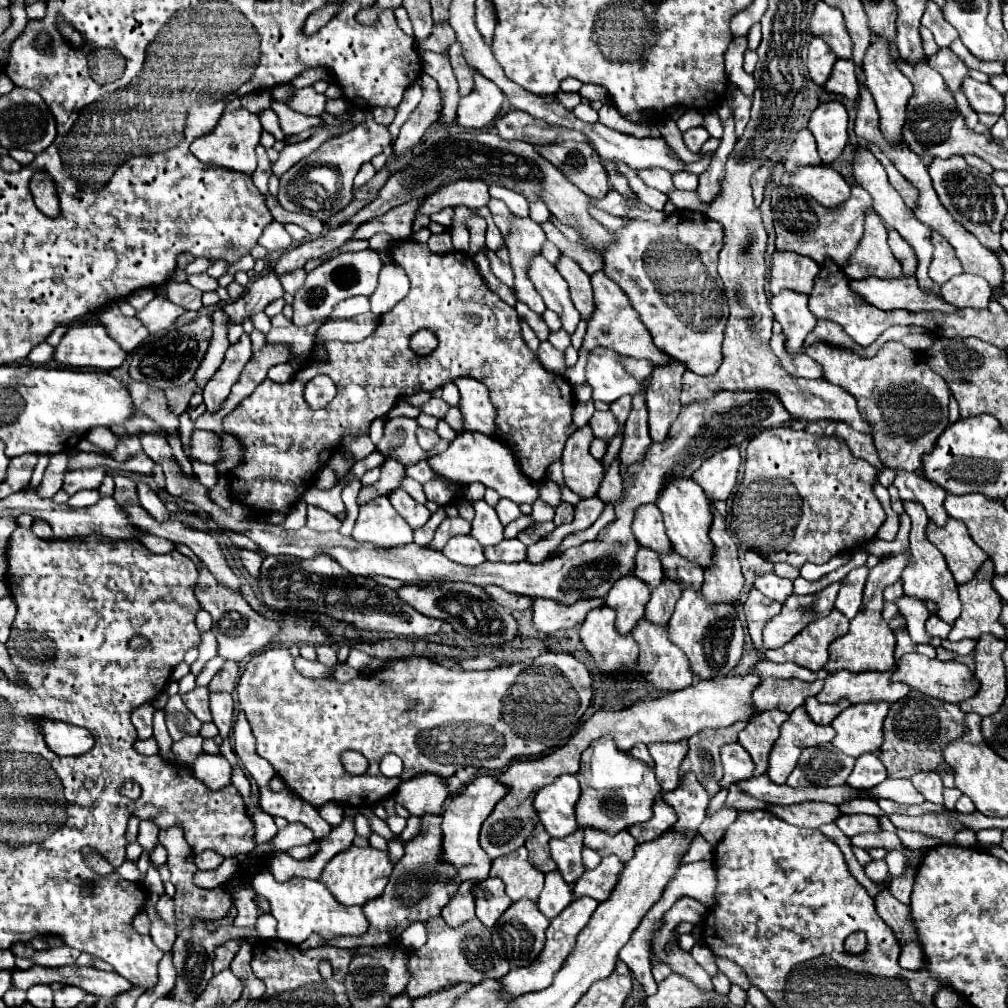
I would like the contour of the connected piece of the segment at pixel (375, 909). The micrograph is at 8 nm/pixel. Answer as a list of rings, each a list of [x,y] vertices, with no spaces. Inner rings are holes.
[[[425,815],[421,817],[421,835],[415,837],[413,841],[405,843],[405,855],[403,859],[393,867],[391,881],[387,883],[387,889],[383,891],[381,897],[375,901],[369,901],[363,905],[365,917],[369,921],[369,931],[361,937],[351,937],[351,939],[333,939],[331,943],[325,943],[317,935],[313,935],[309,941],[299,945],[301,949],[309,947],[319,947],[319,945],[333,945],[333,947],[359,947],[359,945],[389,945],[391,941],[397,941],[401,933],[415,921],[427,921],[429,917],[439,917],[443,905],[451,897],[455,897],[457,887],[461,885],[459,881],[451,881],[451,865],[439,863],[439,845],[443,845],[443,831],[439,829],[441,825],[441,815]]]

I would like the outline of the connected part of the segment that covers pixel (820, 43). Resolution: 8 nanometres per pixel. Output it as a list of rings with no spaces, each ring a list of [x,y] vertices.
[[[813,37],[809,43],[807,71],[815,85],[825,85],[835,61],[837,61],[837,55],[831,51],[831,47],[821,37]]]

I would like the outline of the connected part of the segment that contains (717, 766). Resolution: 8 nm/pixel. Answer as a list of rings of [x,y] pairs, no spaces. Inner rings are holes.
[[[735,723],[731,727],[721,727],[721,729],[703,729],[701,733],[693,735],[689,739],[689,753],[683,759],[681,773],[679,777],[685,777],[687,773],[695,773],[699,781],[703,781],[703,787],[711,797],[715,797],[721,791],[719,781],[723,779],[723,763],[721,763],[721,753],[719,749],[725,743],[737,741],[737,733],[745,727],[747,723]]]

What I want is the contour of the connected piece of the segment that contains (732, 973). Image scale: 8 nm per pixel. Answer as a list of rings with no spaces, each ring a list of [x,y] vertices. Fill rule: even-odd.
[[[721,959],[721,961],[717,961],[717,967],[719,967],[719,971],[721,973],[725,973],[727,977],[729,977],[729,981],[731,983],[735,983],[735,985],[739,985],[741,989],[749,989],[749,979],[747,979],[747,975],[741,971],[741,967],[737,967],[735,963],[731,963],[731,961],[725,961],[725,959]]]

